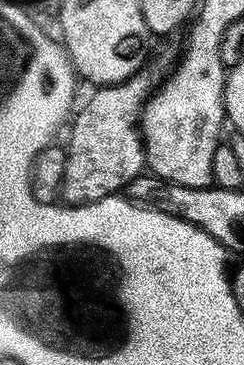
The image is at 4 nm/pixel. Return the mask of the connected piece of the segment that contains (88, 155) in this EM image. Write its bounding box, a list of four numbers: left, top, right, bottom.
[60,74,158,206]

